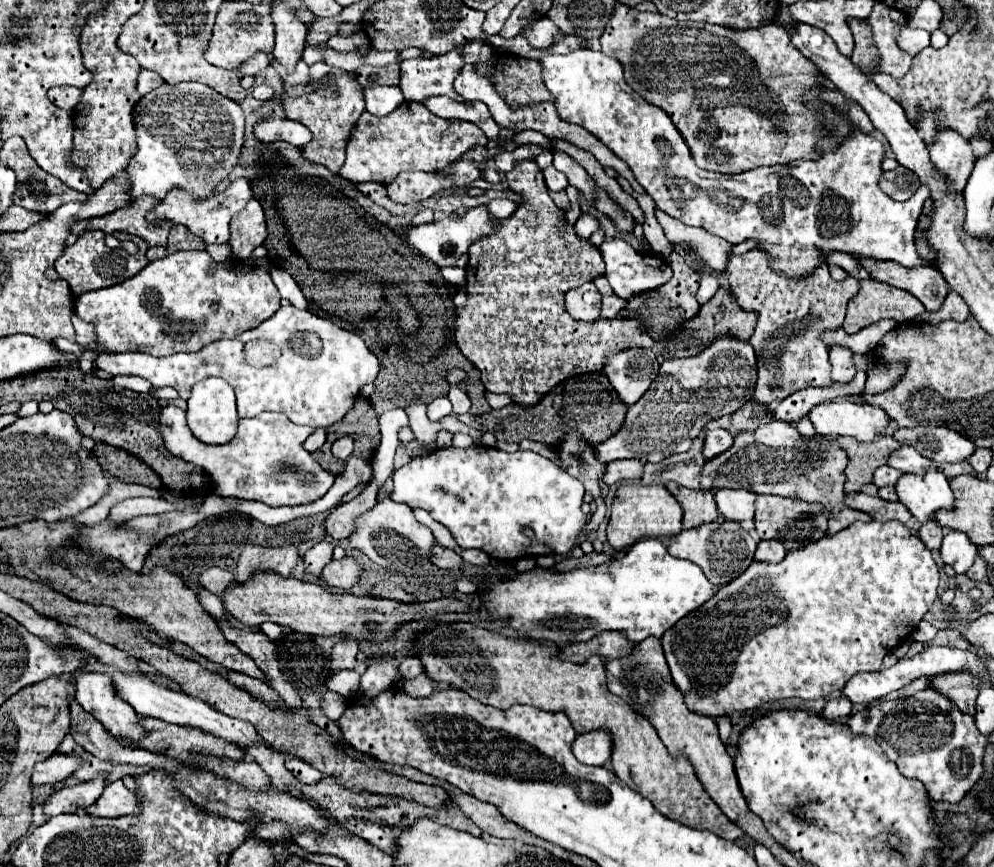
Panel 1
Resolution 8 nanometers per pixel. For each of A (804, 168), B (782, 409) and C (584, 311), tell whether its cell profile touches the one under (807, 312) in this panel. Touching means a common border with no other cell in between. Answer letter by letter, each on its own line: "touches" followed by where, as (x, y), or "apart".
A: touches (783, 275)
B: touches (803, 389)
C: apart

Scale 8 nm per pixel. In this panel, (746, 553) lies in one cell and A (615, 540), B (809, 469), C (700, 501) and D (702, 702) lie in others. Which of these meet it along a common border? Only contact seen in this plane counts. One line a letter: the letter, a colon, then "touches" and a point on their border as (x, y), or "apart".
A: touches (674, 534)
B: touches (730, 520)
C: touches (700, 524)
D: touches (741, 573)

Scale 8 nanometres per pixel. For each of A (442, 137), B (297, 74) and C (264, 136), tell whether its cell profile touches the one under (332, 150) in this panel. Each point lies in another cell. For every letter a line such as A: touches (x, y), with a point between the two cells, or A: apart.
A: touches (347, 142)
B: touches (302, 84)
C: touches (305, 126)

